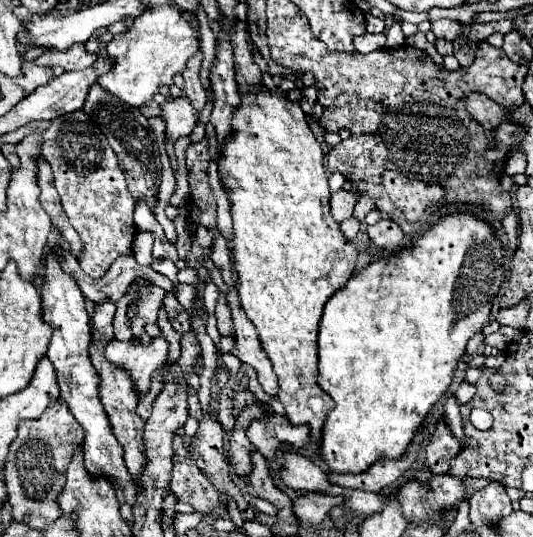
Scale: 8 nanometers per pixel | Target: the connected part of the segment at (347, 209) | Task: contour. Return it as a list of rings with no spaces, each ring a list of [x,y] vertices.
[[[339,189],[331,195],[331,215],[335,221],[345,221],[347,217],[353,215],[353,207],[355,207],[355,197],[353,193]]]

